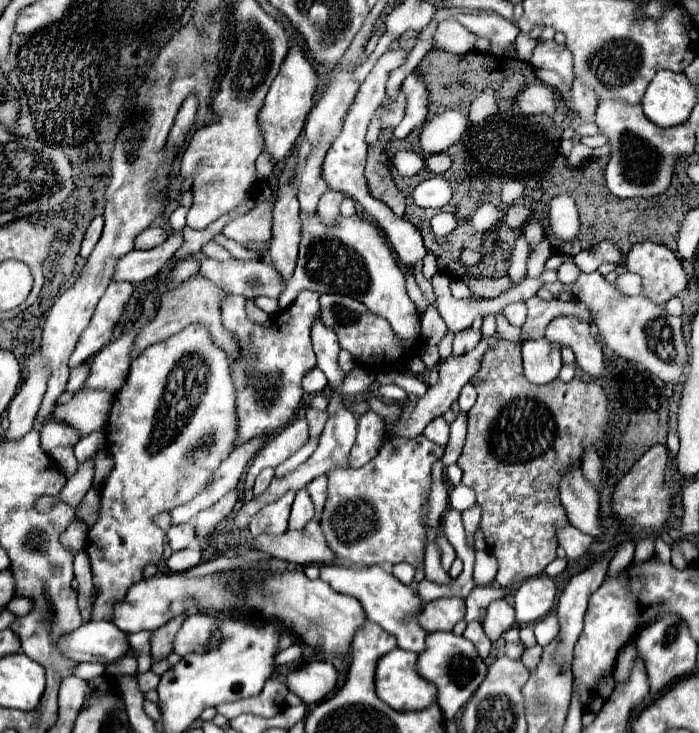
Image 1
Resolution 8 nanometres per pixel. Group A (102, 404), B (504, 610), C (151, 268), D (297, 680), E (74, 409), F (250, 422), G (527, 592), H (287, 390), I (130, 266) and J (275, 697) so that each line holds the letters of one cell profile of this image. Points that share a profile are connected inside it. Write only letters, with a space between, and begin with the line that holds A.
A E
B
C I
D
F H
G
J

